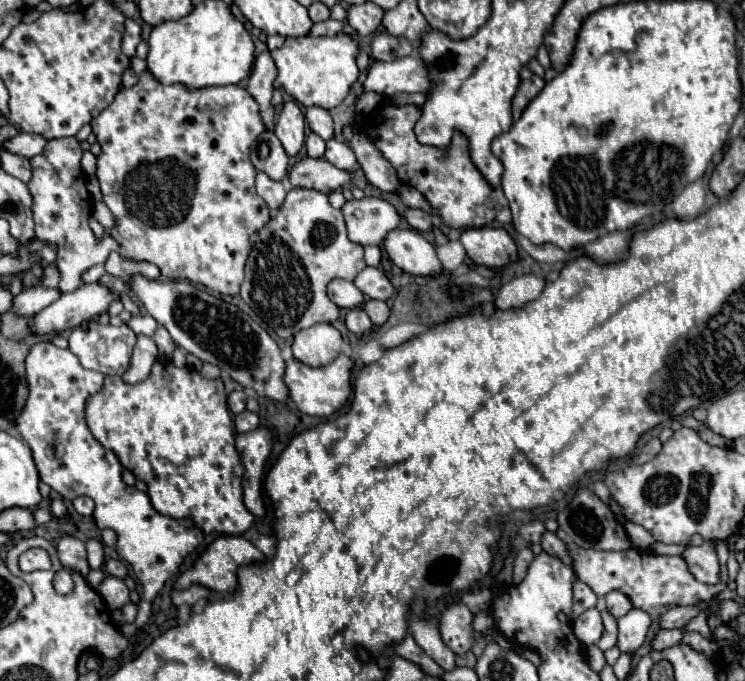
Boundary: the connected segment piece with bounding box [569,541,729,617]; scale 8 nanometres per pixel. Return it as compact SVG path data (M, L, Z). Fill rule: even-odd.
M715 541L715 547L721 563L721 583L705 585L705 583L697 583L697 579L691 575L681 555L675 555L675 557L657 555L649 549L647 551L625 549L619 553L603 553L595 549L579 549L577 545L569 543L573 569L581 581L585 581L599 597L607 595L613 589L627 593L627 597L631 597L633 607L647 611L651 617L675 605L701 605L727 587L727 557L729 557L727 541Z

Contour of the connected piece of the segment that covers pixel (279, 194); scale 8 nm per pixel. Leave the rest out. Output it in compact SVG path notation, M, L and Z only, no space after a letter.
M259 173L257 175L257 193L267 201L267 205L275 211L281 207L283 199L285 199L285 187L281 183L275 183L271 181L265 173Z

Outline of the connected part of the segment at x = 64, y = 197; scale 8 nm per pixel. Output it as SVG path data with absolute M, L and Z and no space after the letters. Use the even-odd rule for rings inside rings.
M75 137L51 139L45 151L39 157L31 159L33 177L27 183L33 195L33 219L35 219L35 237L47 245L57 249L57 269L59 269L59 285L61 293L75 291L83 285L81 275L97 265L105 263L111 251L119 251L119 243L105 233L103 239L97 239L89 227L89 191L85 187L85 177L81 171L81 147Z

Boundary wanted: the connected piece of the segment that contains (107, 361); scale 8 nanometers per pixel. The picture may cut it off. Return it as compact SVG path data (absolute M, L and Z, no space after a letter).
M91 321L83 327L73 329L69 335L69 349L79 357L81 365L87 369L101 371L105 375L125 373L125 369L129 367L129 359L131 359L129 355L131 355L133 345L135 345L135 333L127 325L111 327L111 325L99 325L95 321Z

